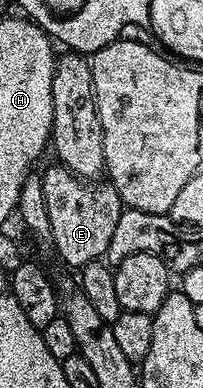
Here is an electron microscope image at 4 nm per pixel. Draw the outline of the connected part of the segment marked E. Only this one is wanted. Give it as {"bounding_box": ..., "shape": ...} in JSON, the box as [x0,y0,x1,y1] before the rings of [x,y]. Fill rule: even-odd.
{"bounding_box":[41,164,123,268],"shape":[[[53,164],[41,171],[44,204],[48,204],[48,220],[52,223],[54,250],[68,265],[80,268],[89,262],[99,261],[105,255],[116,220],[120,220],[123,204],[114,187],[103,184],[93,190],[93,185],[70,173],[65,166]]]}

